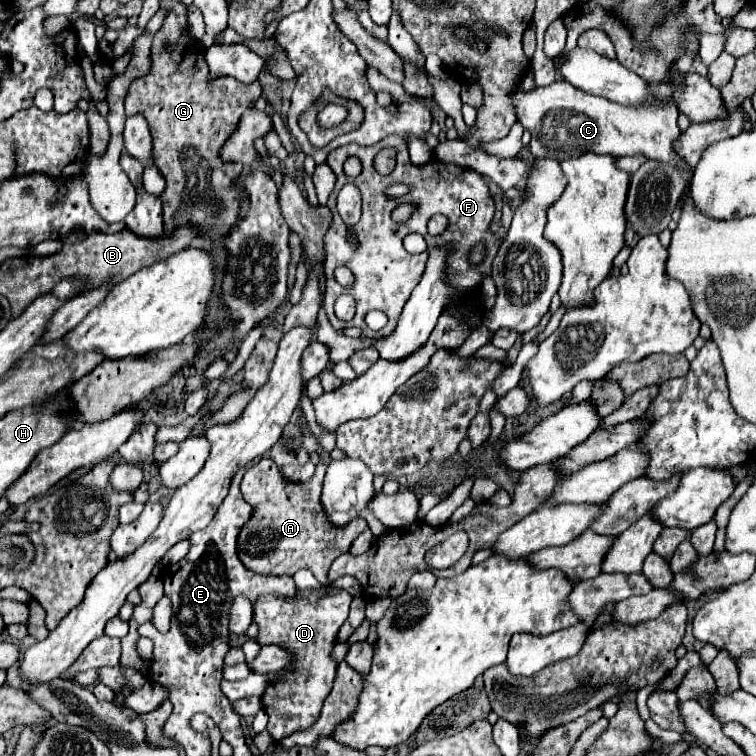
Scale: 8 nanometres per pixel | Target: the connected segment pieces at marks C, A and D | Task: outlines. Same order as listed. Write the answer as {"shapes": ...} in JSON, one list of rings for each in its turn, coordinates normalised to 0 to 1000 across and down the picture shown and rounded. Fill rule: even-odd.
{"shapes":[[[[734,107],[726,115],[710,115],[700,123],[692,123],[689,118],[681,118],[679,123],[679,139],[684,144],[684,160],[692,163],[694,171],[702,173],[702,189],[700,200],[708,210],[758,210],[769,208],[771,202],[792,202],[792,205],[853,205],[856,210],[869,210],[885,218],[896,218],[901,226],[911,224],[911,218],[903,216],[903,208],[893,200],[893,187],[901,179],[901,171],[896,165],[896,152],[898,144],[893,134],[888,139],[843,139],[843,142],[829,142],[829,139],[813,139],[798,128],[787,128],[771,118],[758,115],[750,107]]],[[[345,607],[327,620],[319,649],[335,649],[332,663],[345,663],[313,713],[313,731],[319,745],[345,761],[388,761],[396,753],[409,753],[427,774],[433,771],[433,755],[443,737],[459,731],[467,713],[485,700],[485,689],[472,684],[459,697],[443,697],[435,692],[425,668],[425,644],[433,626],[433,615],[422,612],[414,634],[403,642],[385,642],[377,636],[358,607]]],[[[443,779],[446,784],[393,784],[385,795],[372,790],[345,790],[343,800],[335,806],[337,824],[343,827],[340,851],[343,853],[372,853],[390,866],[385,880],[388,890],[356,903],[348,919],[348,935],[356,946],[353,967],[364,980],[382,975],[390,967],[403,967],[417,959],[425,946],[430,922],[440,909],[440,896],[446,877],[435,869],[446,848],[446,835],[462,813],[464,787],[456,779]]]]}

